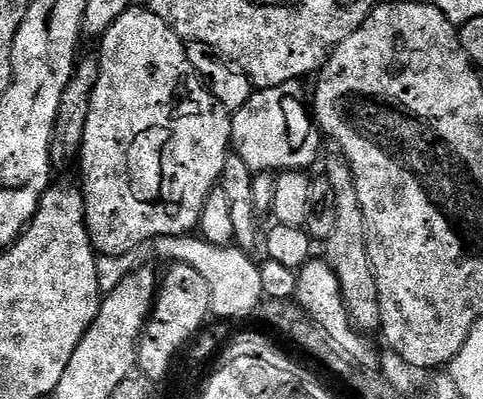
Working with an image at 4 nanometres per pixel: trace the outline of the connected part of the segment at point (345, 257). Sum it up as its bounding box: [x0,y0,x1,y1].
[322,154,381,334]

